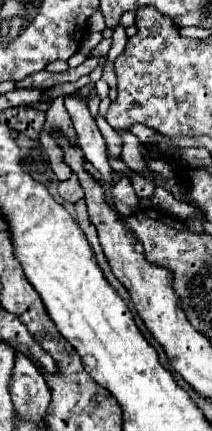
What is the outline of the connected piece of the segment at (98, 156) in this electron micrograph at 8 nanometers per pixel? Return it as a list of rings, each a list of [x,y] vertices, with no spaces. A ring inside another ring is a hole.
[[[70,94],[70,96],[64,96],[64,104],[66,104],[66,110],[70,112],[70,118],[72,118],[72,124],[76,128],[76,134],[78,134],[78,146],[84,150],[84,156],[90,164],[94,164],[100,174],[104,176],[106,180],[106,198],[108,202],[112,202],[112,194],[110,194],[110,164],[108,164],[108,156],[106,156],[106,142],[96,126],[96,120],[92,118],[90,110],[88,110],[88,104],[86,100],[76,94]]]

